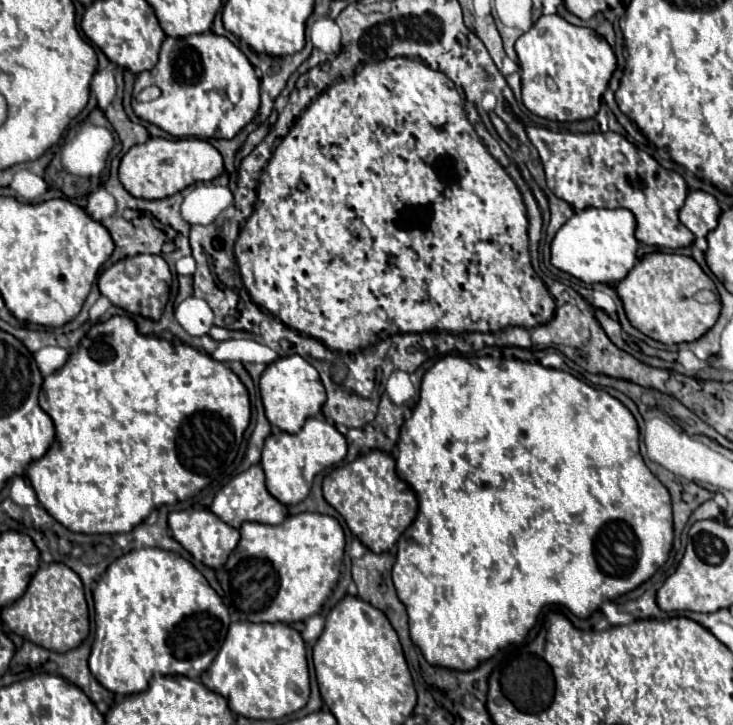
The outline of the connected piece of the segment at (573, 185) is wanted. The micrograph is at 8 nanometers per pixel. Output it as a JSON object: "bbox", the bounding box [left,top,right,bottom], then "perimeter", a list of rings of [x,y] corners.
{"bbox":[525,127,693,249],"perimeter":[[[525,127],[527,137],[537,147],[545,175],[547,175],[547,187],[563,201],[567,201],[575,211],[583,211],[587,207],[597,209],[613,209],[623,207],[629,209],[635,215],[635,237],[639,243],[665,247],[665,249],[681,249],[693,243],[693,233],[681,225],[677,213],[683,207],[683,201],[687,197],[687,185],[683,177],[675,171],[663,169],[651,155],[637,149],[633,143],[629,143],[623,135],[607,131],[607,133],[555,133],[545,127]]]}

